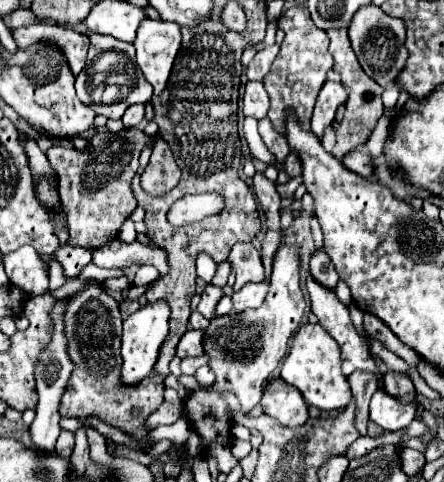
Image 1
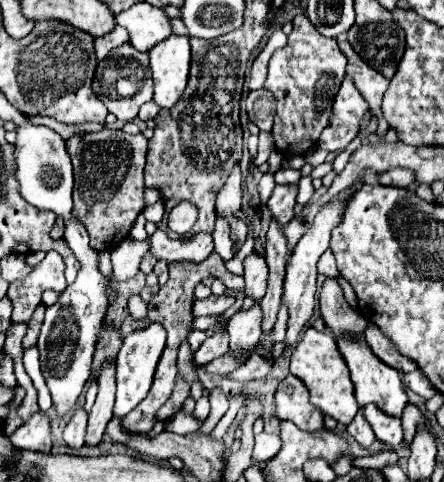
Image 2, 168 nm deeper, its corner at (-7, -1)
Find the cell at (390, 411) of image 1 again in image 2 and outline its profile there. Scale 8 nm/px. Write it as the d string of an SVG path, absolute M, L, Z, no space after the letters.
M376 405L364 407L364 419L370 423L376 439L380 439L382 443L386 443L386 445L402 443L402 421L400 419L380 413L380 409L376 409Z

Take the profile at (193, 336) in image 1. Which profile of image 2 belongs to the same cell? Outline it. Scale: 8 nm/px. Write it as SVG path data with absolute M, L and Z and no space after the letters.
M226 333L224 335L210 335L200 345L200 349L196 351L194 361L198 365L206 365L206 363L210 363L210 361L214 361L214 359L226 355L226 353L228 353L228 335Z

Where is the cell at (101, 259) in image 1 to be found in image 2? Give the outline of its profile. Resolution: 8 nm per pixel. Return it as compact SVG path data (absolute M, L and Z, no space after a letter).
M156 229L152 235L152 247L150 253L160 261L164 259L166 263L174 261L204 261L210 257L214 251L214 241L210 233L198 233L192 235L190 239L170 239L162 229Z

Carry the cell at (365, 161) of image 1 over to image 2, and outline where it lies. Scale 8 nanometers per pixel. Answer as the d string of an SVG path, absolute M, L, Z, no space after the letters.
M390 169L388 173L382 173L378 177L380 177L380 183L388 187L408 187L416 181L414 171L410 169Z

